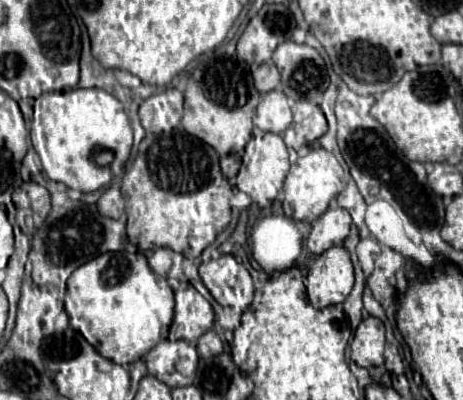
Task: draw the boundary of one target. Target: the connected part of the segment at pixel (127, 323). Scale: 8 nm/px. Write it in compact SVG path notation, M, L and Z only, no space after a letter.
M106 252L78 266L67 280L66 295L65 304L76 304L90 322L90 336L84 338L104 358L122 366L144 358L152 346L166 340L174 316L172 288L150 270L140 252Z

